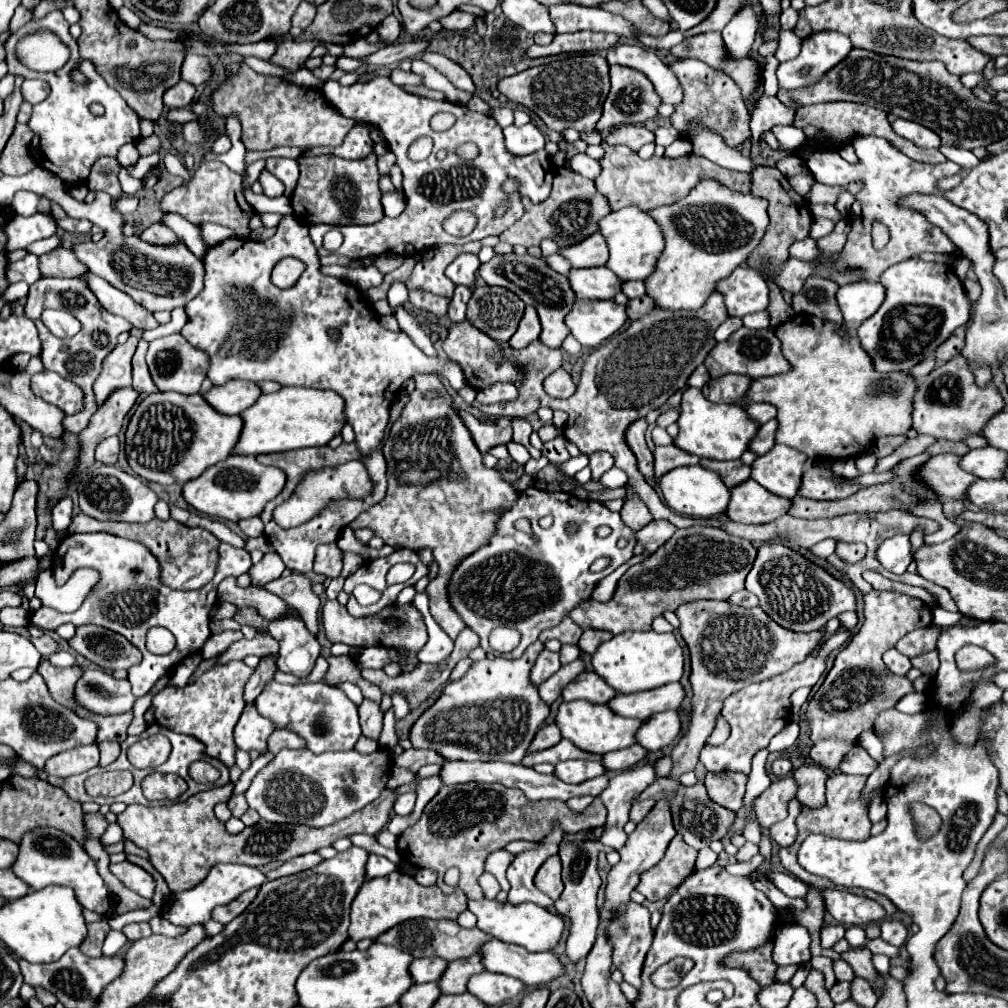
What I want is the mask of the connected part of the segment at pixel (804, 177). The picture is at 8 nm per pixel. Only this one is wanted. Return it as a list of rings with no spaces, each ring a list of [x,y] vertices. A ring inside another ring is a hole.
[[[804,171],[804,173],[800,173],[800,175],[790,177],[788,181],[790,181],[790,185],[794,187],[794,191],[796,191],[798,195],[802,195],[802,197],[804,197],[804,195],[810,191],[810,187],[812,187],[814,177],[812,177],[812,173],[810,173],[810,171]]]

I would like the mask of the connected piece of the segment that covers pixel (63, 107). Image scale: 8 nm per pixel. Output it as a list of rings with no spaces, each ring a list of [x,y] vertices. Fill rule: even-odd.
[[[52,11],[42,21],[26,23],[22,29],[18,29],[6,41],[6,63],[8,63],[8,69],[10,69],[12,75],[22,75],[24,79],[44,79],[52,87],[52,93],[48,95],[48,99],[44,99],[42,103],[32,107],[32,117],[28,121],[28,127],[34,133],[34,139],[32,139],[32,157],[34,157],[34,161],[40,167],[52,171],[64,183],[86,183],[86,179],[90,175],[90,169],[92,169],[96,159],[100,159],[100,157],[116,157],[118,149],[124,143],[132,143],[132,141],[136,141],[140,137],[140,117],[136,115],[134,109],[130,109],[126,105],[126,101],[120,97],[120,93],[116,93],[102,79],[102,75],[96,71],[94,63],[88,61],[88,59],[82,59],[78,55],[78,43],[70,35],[68,27],[70,25],[62,17],[60,11]],[[36,27],[62,27],[62,43],[68,45],[70,59],[66,61],[66,65],[62,67],[60,73],[32,71],[24,63],[20,63],[20,59],[16,57],[16,43],[20,41],[20,37],[24,37],[28,33],[34,33]],[[76,65],[88,77],[88,85],[78,85],[68,77],[70,71]],[[92,103],[100,103],[106,109],[106,113],[102,117],[92,115],[92,111],[90,111]]]

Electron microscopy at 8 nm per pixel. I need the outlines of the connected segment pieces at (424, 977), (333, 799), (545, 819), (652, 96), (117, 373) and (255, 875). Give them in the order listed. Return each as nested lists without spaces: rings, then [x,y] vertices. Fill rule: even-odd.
[[[428,957],[428,959],[414,959],[410,969],[416,983],[426,983],[426,981],[438,981],[444,975],[446,965],[448,965],[446,959]]]
[[[282,749],[254,779],[246,791],[248,805],[260,813],[262,819],[270,823],[304,823],[312,827],[326,827],[338,819],[344,819],[372,803],[382,789],[386,787],[392,759],[388,755],[374,755],[378,761],[370,763],[372,757],[362,757],[358,751],[338,751],[338,753],[324,753],[316,755],[308,749]]]
[[[448,785],[438,791],[438,795],[424,807],[420,821],[398,837],[398,853],[404,861],[414,867],[430,867],[438,871],[438,887],[448,893],[444,883],[444,873],[450,867],[460,869],[458,889],[466,893],[468,899],[484,899],[478,885],[478,877],[484,873],[484,861],[488,851],[502,849],[506,843],[516,839],[540,841],[554,821],[560,821],[562,829],[576,833],[582,829],[602,827],[606,823],[607,809],[596,797],[588,809],[582,813],[572,811],[564,801],[528,801],[520,789],[510,789],[504,785]]]
[[[610,65],[610,93],[606,97],[604,103],[604,113],[596,125],[596,131],[604,131],[604,129],[612,129],[612,127],[620,127],[620,125],[636,125],[636,123],[644,123],[646,119],[654,119],[656,117],[656,109],[660,105],[660,97],[654,91],[652,81],[642,75],[636,69],[630,67],[622,67],[622,65]]]
[[[130,335],[130,339],[124,345],[118,345],[104,361],[100,379],[94,383],[94,393],[98,405],[106,401],[106,397],[118,389],[128,387],[132,383],[132,355],[138,347],[138,337]]]
[[[220,863],[220,865],[214,865],[210,869],[210,873],[206,875],[206,879],[202,883],[198,883],[196,887],[184,891],[184,893],[172,893],[170,899],[166,899],[166,903],[162,905],[160,915],[180,927],[190,927],[194,923],[206,923],[212,919],[212,909],[216,905],[226,905],[226,903],[234,901],[236,897],[240,897],[246,889],[260,887],[264,881],[266,881],[266,875],[256,867]]]

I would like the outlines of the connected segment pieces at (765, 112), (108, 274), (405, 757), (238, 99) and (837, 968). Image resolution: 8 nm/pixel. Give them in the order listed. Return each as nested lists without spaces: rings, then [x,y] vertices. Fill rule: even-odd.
[[[758,97],[754,101],[754,111],[750,119],[751,128],[751,151],[750,157],[753,159],[761,154],[759,144],[760,135],[770,131],[774,125],[792,125],[794,121],[794,107],[786,107],[778,97]]]
[[[96,191],[96,201],[94,203],[80,203],[68,197],[66,211],[76,217],[86,217],[100,229],[104,229],[104,237],[98,243],[86,241],[86,243],[76,243],[74,251],[78,259],[88,265],[88,269],[106,279],[110,285],[114,285],[120,291],[126,291],[134,301],[144,305],[148,311],[172,311],[176,307],[184,307],[188,301],[192,301],[200,289],[202,289],[202,279],[204,279],[204,267],[202,261],[182,243],[172,243],[172,247],[158,247],[154,243],[142,241],[138,235],[126,237],[122,233],[124,217],[114,209],[110,195]],[[152,291],[174,291],[172,295],[156,295]]]
[[[408,749],[394,759],[398,767],[406,767],[410,771],[418,771],[422,765],[428,765],[428,763],[444,763],[444,761],[446,759],[440,753],[428,751],[428,749]]]
[[[242,63],[242,69],[236,77],[226,79],[220,83],[220,87],[212,93],[212,109],[216,115],[228,117],[230,111],[234,111],[240,121],[242,121],[242,143],[248,151],[268,151],[274,147],[302,147],[302,149],[312,149],[320,145],[330,145],[338,147],[344,139],[344,135],[356,125],[352,119],[344,119],[334,107],[328,105],[328,101],[316,91],[316,89],[304,89],[298,85],[284,83],[276,77],[266,77],[256,71],[252,71],[246,63]]]
[[[842,959],[834,961],[834,975],[836,975],[836,981],[846,981],[846,979],[852,981],[854,979],[854,973],[852,973],[850,965],[846,961],[842,961]]]

